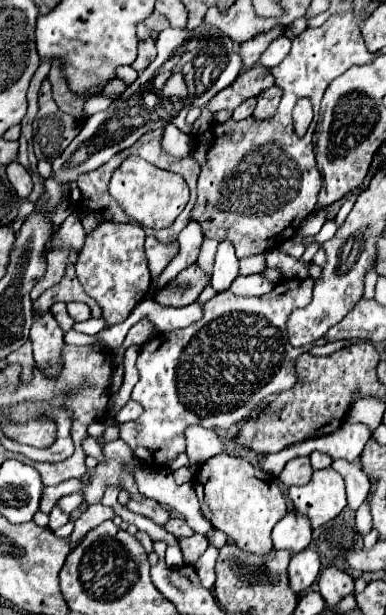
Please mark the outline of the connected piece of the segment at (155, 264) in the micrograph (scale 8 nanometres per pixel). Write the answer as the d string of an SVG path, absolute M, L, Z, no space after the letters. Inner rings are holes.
M147 236L145 240L145 254L149 260L149 270L151 270L151 278L155 282L155 278L163 272L163 268L171 262L171 258L177 254L179 244L163 244L151 236Z

